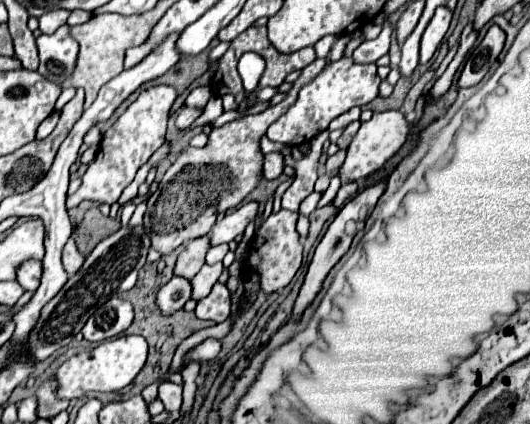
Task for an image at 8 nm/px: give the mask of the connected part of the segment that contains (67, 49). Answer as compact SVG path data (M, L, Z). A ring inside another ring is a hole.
M62 25L52 35L40 35L38 39L40 67L38 73L54 83L62 83L74 69L78 57L78 43L70 35L70 27Z

